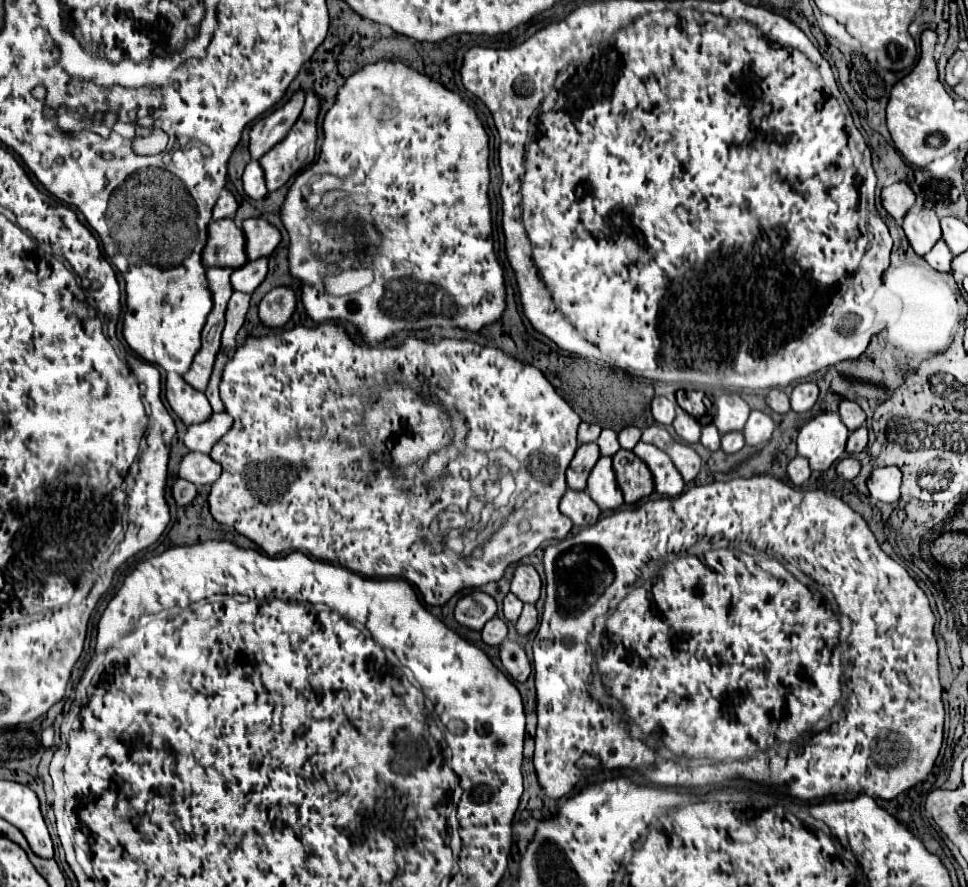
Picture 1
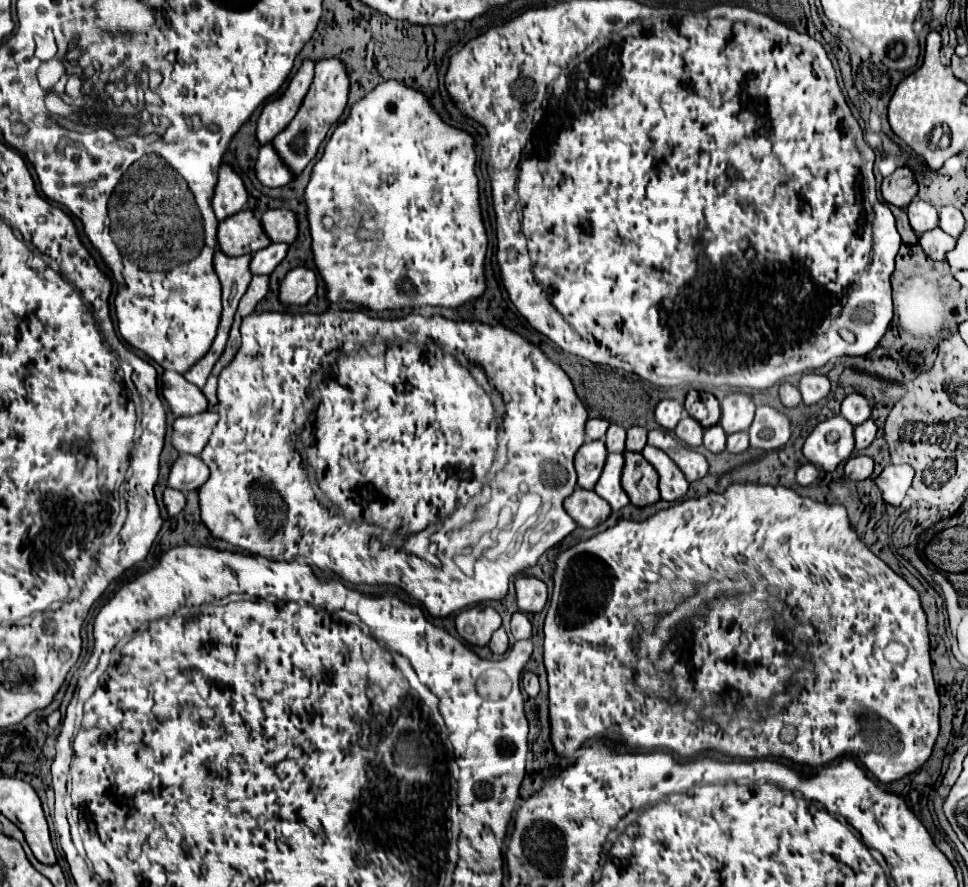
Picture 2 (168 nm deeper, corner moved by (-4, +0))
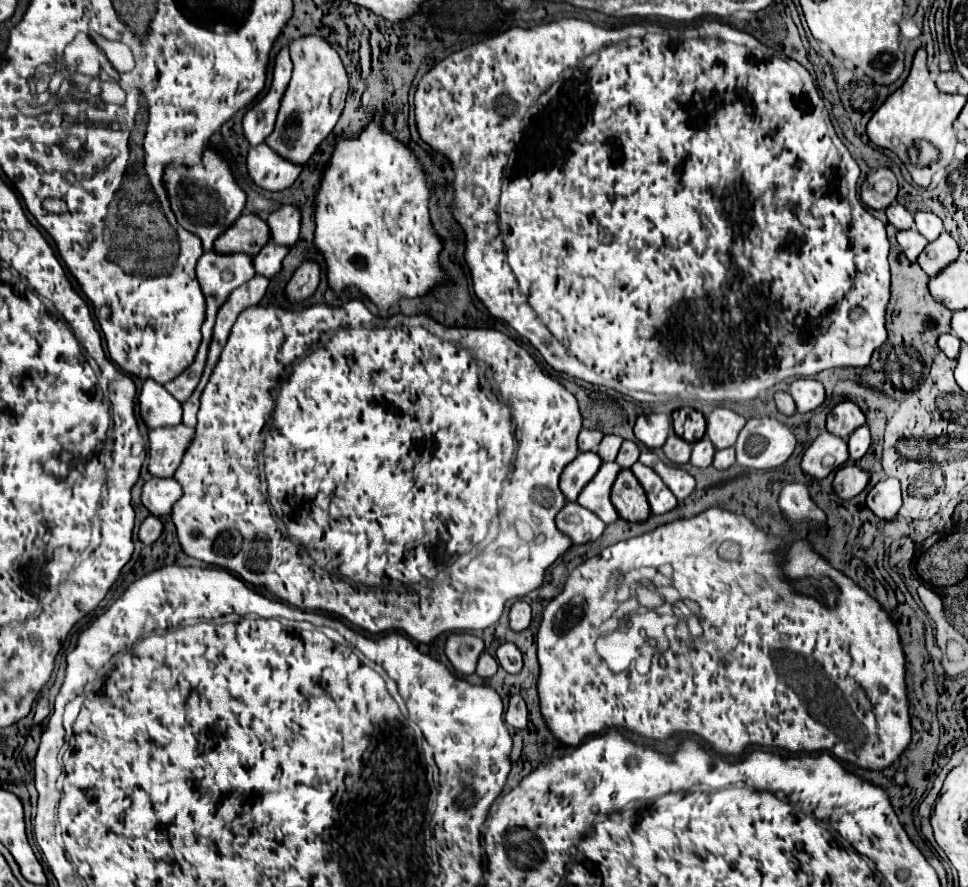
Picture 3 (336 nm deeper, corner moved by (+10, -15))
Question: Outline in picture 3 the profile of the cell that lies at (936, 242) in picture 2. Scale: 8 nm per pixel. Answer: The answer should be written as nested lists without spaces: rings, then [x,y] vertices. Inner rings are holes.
[[[910,230],[910,232],[898,232],[898,244],[902,248],[902,252],[906,256],[914,256],[914,260],[918,260],[918,256],[924,252],[924,248],[928,246],[928,240],[918,232],[918,230]]]

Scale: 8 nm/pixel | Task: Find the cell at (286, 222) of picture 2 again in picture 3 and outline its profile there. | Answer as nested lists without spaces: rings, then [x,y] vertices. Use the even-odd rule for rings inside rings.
[[[284,206],[276,212],[272,212],[266,220],[270,228],[270,240],[290,248],[298,240],[300,232],[300,212],[294,206]]]

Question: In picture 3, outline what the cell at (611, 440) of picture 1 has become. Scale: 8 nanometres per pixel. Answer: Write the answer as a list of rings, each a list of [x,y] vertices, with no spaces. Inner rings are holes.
[[[604,436],[602,442],[598,444],[598,456],[602,462],[614,462],[616,454],[620,450],[622,438],[620,436]]]

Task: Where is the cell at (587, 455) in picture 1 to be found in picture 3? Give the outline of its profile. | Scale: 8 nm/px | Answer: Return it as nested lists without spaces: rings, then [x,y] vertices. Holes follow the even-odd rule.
[[[580,452],[574,462],[570,462],[562,476],[560,476],[560,490],[564,492],[566,500],[572,502],[578,498],[578,494],[582,492],[582,488],[594,478],[594,474],[598,472],[602,460],[598,458],[596,452]]]

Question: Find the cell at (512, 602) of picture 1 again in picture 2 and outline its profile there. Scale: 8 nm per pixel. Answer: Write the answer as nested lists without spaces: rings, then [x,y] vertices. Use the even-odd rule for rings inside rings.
[[[514,613],[512,615],[512,635],[514,635],[516,641],[532,637],[532,625],[530,625],[530,621],[524,613]]]

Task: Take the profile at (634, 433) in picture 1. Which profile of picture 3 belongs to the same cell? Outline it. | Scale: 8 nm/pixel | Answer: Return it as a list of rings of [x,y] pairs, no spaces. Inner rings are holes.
[[[624,440],[622,446],[620,446],[620,452],[616,456],[616,462],[620,464],[620,468],[630,468],[638,460],[638,456],[640,456],[638,446],[630,440]]]

